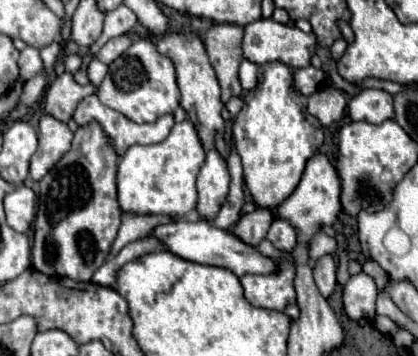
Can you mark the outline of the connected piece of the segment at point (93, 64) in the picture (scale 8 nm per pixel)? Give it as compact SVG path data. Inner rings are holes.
M92 59L90 63L88 63L88 69L86 69L86 73L88 73L88 79L90 79L90 83L94 85L94 87L98 87L100 83L102 83L102 79L104 79L104 75L108 73L108 65L106 63L102 63L100 59Z

